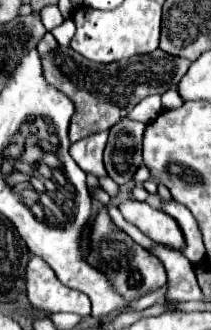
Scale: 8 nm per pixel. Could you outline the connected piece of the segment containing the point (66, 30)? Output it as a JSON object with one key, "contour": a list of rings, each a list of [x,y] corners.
{"contour":[[[71,18],[66,19],[59,27],[51,31],[56,41],[61,46],[68,46],[73,35],[75,34],[76,26]]]}

